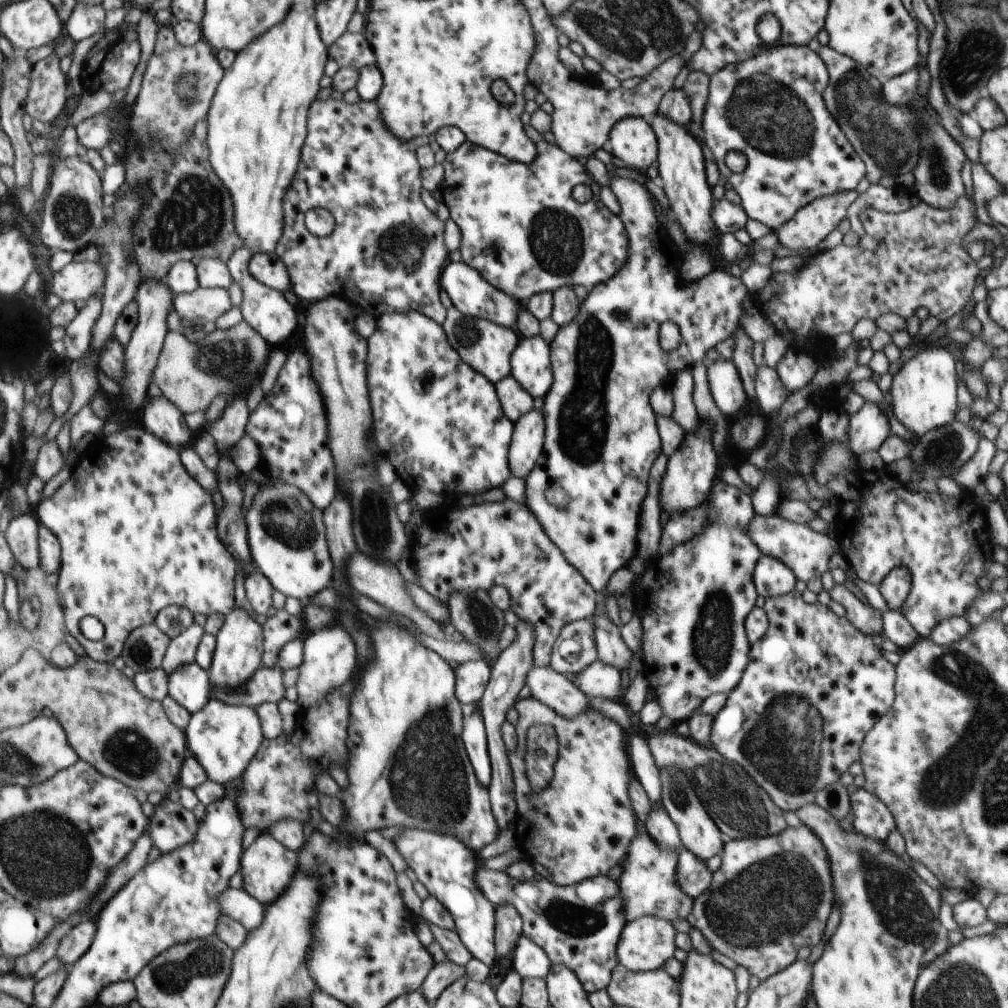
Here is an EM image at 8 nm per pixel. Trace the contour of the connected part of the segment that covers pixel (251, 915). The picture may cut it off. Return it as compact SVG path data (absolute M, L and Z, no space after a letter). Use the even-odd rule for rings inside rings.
M228 888L228 890L218 896L218 906L220 906L223 914L230 916L236 922L240 922L247 931L256 930L262 924L262 920L264 920L262 910L264 910L265 906L261 902L258 902L256 898L252 898L244 889Z

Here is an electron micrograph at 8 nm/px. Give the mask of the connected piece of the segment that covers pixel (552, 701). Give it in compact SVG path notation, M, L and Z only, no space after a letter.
M533 666L526 676L526 686L530 688L531 696L564 718L574 718L588 712L588 708L592 709L588 704L590 697L563 674L554 672L552 667Z

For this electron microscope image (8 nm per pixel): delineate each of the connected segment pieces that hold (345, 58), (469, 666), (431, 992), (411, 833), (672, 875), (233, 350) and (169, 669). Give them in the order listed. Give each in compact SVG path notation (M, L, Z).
M346 31L330 48L327 48L327 54L340 66L340 69L352 67L360 70L377 64L372 46L364 33L352 34Z
M472 660L458 664L455 672L455 694L462 704L474 704L490 682L491 667L485 660Z
M453 962L433 963L432 970L421 984L421 993L424 998L432 1004L450 984L466 975L465 967L454 964Z
M402 827L400 834L393 841L396 850L404 856L406 864L414 870L428 894L450 912L456 924L455 930L468 952L486 966L493 967L497 962L494 944L496 911L495 906L484 896L474 880L476 868L480 866L479 856L454 836L419 828Z
M636 818L636 836L630 842L628 854L622 860L622 874L618 881L620 894L624 900L624 918L632 922L643 916L654 916L668 922L686 920L692 912L694 898L686 896L680 886L676 884L676 866L678 866L678 852L662 850L646 832L646 824Z
M244 320L224 330L203 328L196 342L189 341L181 330L168 331L165 347L153 371L153 382L184 415L198 410L204 412L220 394L227 399L244 396L247 400L252 387L260 385L271 349Z
M192 623L186 632L182 632L176 638L171 638L161 668L168 674L172 674L176 668L180 668L184 664L194 664L197 648L200 646L202 635L205 633L204 628L197 623Z

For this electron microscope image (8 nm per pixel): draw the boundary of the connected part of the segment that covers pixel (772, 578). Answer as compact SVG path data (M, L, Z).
M760 555L753 580L757 593L766 599L794 591L798 581L794 572L782 561L768 555Z

